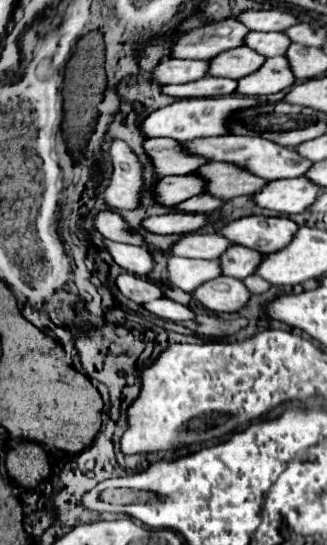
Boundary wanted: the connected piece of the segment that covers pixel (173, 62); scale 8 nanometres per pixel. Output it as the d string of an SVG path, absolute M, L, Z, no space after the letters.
M167 59L153 67L151 79L159 85L167 83L189 83L207 75L207 61L189 61L189 59Z

